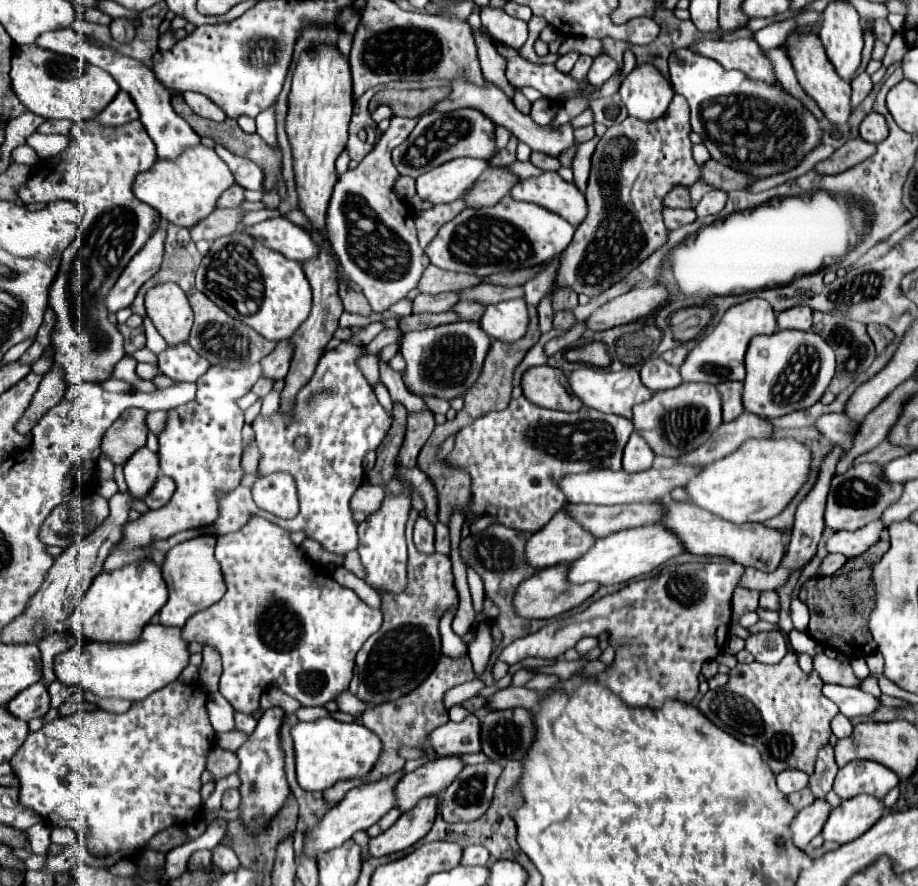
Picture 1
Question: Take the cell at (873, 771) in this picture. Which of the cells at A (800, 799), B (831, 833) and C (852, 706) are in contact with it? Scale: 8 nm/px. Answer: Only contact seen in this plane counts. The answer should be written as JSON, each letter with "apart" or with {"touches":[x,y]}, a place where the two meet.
{"A":"apart","B":{"touches":[864,793]},"C":"apart"}

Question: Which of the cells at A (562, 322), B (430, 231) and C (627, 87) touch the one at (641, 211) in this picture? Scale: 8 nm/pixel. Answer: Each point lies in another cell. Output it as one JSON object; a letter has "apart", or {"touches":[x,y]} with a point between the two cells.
{"A":{"touches":[553,319]},"B":"apart","C":{"touches":[653,119]}}

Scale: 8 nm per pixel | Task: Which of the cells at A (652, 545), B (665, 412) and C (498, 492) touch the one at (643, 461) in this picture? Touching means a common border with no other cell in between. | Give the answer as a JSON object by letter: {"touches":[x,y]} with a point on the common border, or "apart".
{"A":"apart","B":{"touches":[646,442]},"C":{"touches":[623,449]}}

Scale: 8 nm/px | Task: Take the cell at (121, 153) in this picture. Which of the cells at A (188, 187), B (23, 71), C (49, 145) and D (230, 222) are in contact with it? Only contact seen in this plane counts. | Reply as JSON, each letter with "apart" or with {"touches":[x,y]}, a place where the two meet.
{"A":{"touches":[138,197]},"B":{"touches":[84,120]},"C":{"touches":[66,146]},"D":"apart"}

